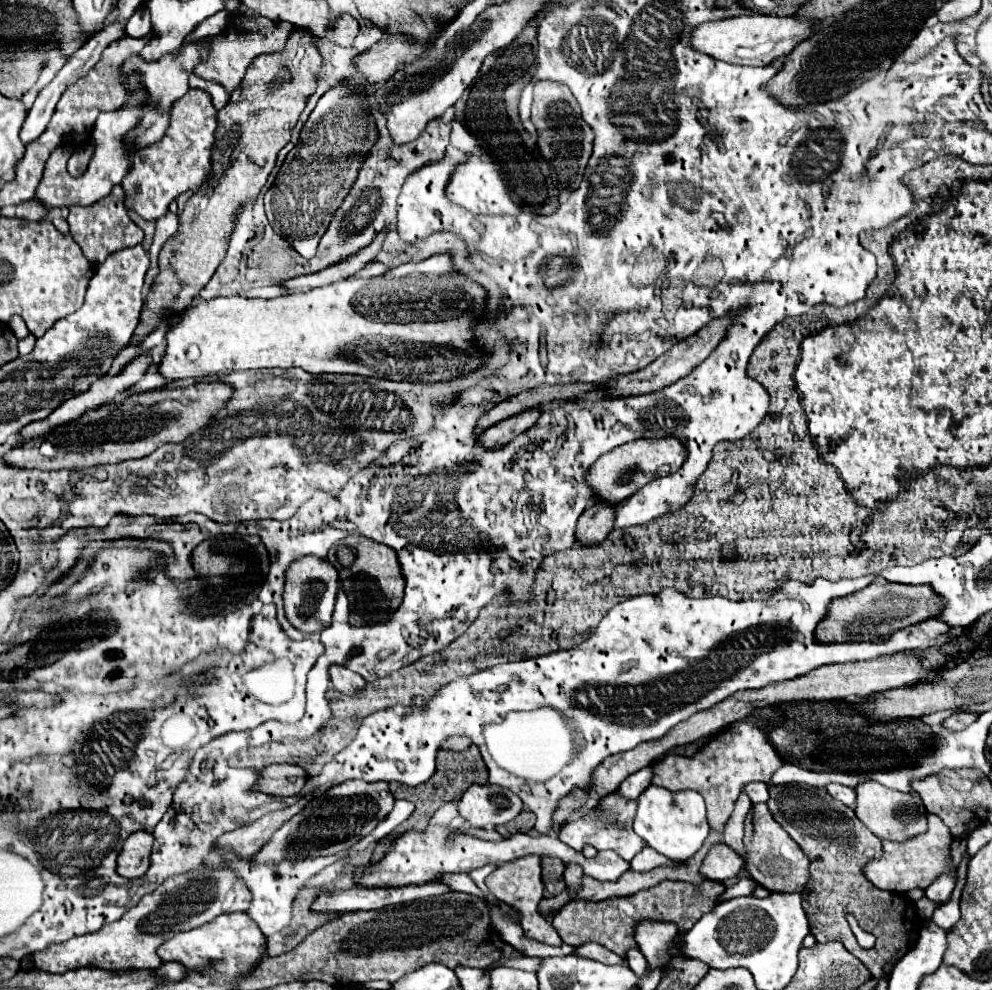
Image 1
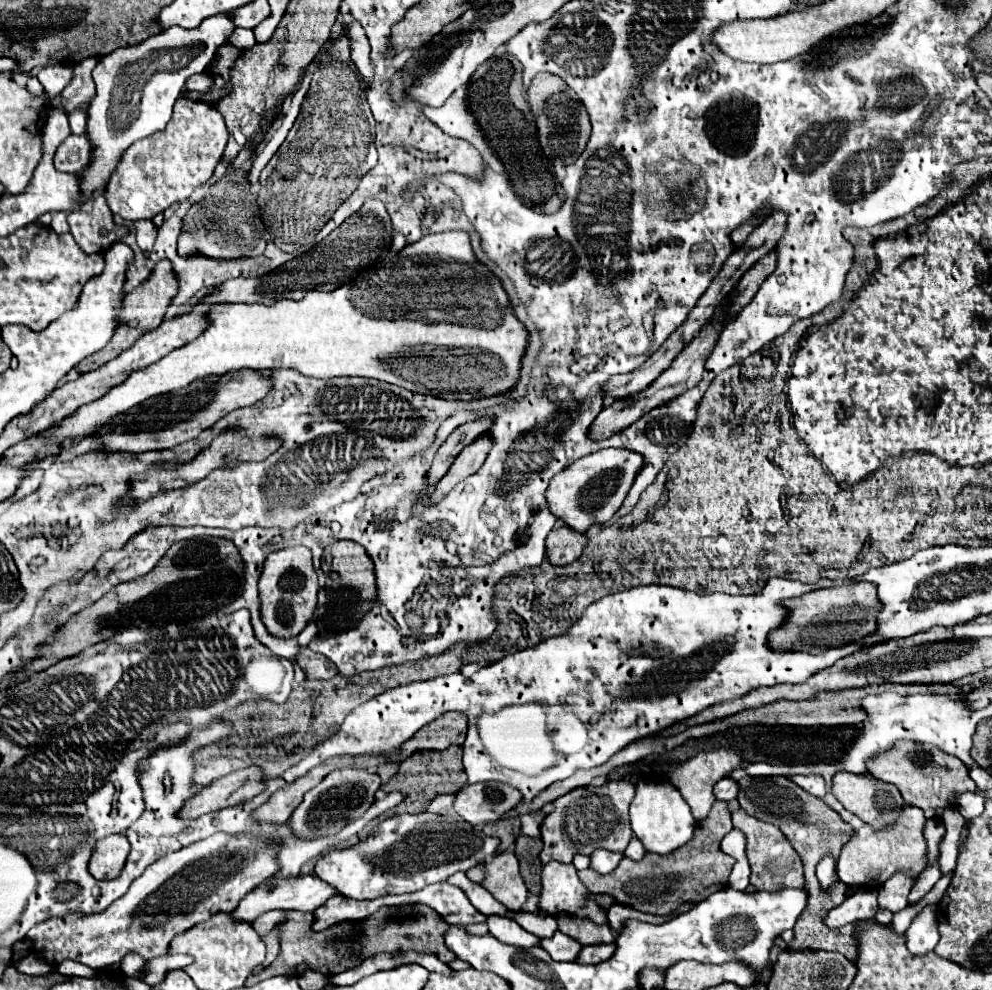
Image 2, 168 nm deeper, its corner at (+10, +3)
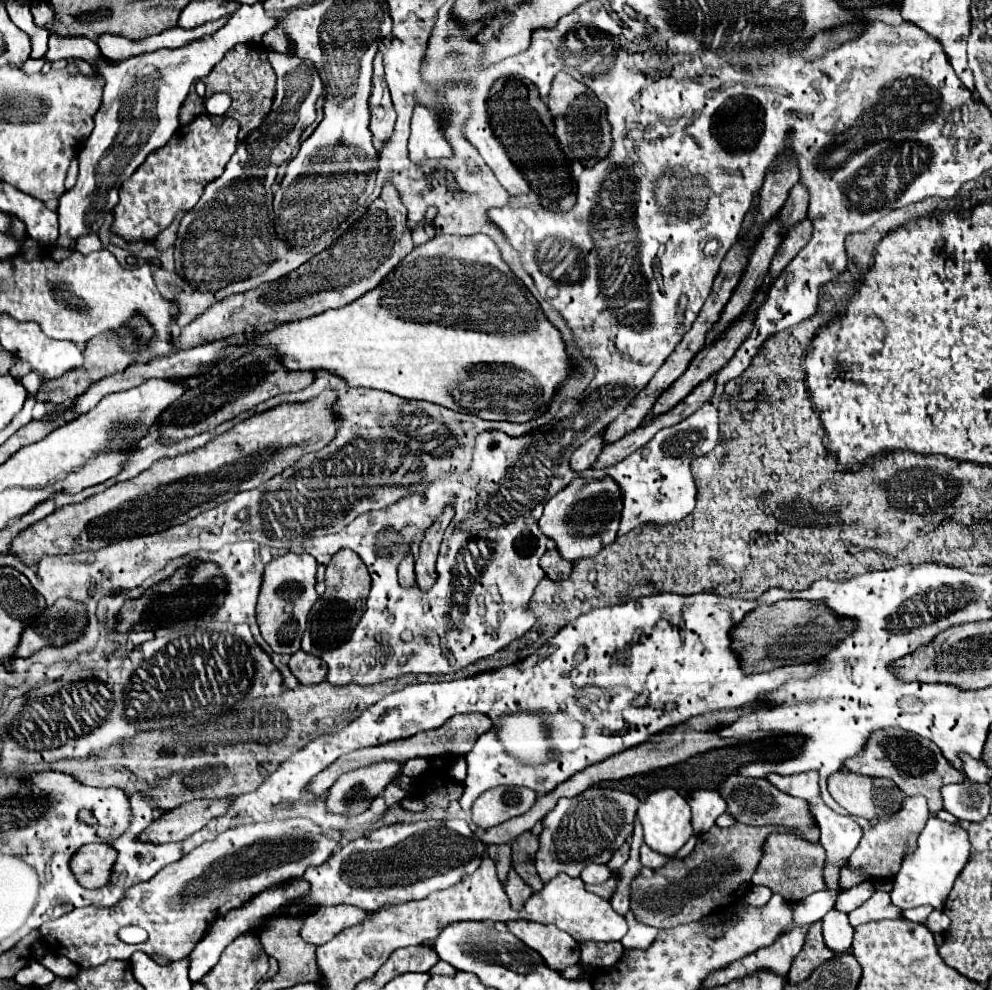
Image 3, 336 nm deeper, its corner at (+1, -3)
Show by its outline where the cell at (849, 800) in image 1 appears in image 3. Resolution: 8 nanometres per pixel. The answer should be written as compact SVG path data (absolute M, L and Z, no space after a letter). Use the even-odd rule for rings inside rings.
M806 771L806 773L796 773L796 775L774 775L774 773L770 773L766 779L772 785L776 785L782 793L788 793L792 797L806 799L806 801L822 801L816 771Z

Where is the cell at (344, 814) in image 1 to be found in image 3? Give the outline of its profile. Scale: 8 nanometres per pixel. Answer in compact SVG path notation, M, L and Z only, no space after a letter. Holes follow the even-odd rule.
M382 761L340 775L328 791L328 809L340 815L358 815L366 811L370 801L400 773L400 767L402 765L396 765L396 761Z

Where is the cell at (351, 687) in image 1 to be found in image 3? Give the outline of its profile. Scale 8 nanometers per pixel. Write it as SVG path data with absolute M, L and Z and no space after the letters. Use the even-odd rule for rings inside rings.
M298 651L290 657L288 667L292 675L302 683L302 685L316 685L322 683L326 677L326 667L324 661L320 661L316 655Z

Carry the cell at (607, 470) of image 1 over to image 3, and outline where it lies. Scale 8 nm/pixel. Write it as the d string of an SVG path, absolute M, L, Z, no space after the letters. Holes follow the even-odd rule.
M576 477L566 489L556 493L546 503L538 527L548 539L556 543L560 557L568 561L578 561L584 557L594 557L600 551L600 547L610 545L616 539L620 513L622 513L622 493L612 479L588 481L584 477Z

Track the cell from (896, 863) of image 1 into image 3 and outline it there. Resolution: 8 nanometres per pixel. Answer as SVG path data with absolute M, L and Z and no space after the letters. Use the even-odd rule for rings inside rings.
M906 797L902 809L896 815L892 815L884 821L876 821L872 827L868 827L864 831L864 837L862 837L860 845L856 847L856 851L852 853L852 857L848 861L850 869L864 871L866 879L870 879L870 881L892 879L900 869L904 851L916 847L916 837L924 829L928 815L930 813L928 813L924 797Z

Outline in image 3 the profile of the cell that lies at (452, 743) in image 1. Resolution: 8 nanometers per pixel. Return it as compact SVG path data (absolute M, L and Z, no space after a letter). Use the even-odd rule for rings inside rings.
M470 713L470 715L454 715L450 721L446 721L442 727L438 729L432 729L432 731L424 731L424 733L416 733L412 737L406 739L400 739L392 741L386 744L378 745L375 747L360 749L360 751L354 751L354 753L348 753L344 757L340 757L336 763L332 763L328 769L324 769L322 773L318 773L312 783L310 783L310 789L312 793L326 793L334 781L346 773L346 771L352 771L352 769L360 769L364 765L372 765L372 763L380 763L380 761L398 761L398 763L406 763L408 759L414 759L414 757L438 757L438 755L444 755L444 757L456 757L456 755L464 755L466 749L470 749L476 739L486 733L488 729L492 729L492 719L488 715L482 715L482 713Z

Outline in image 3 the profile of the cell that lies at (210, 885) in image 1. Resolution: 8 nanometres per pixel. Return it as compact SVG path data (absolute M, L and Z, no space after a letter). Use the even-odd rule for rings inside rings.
M286 819L286 821L264 821L264 823L240 825L240 827L224 831L222 835L218 835L212 841L202 843L192 853L184 855L180 861L166 865L152 879L138 883L138 885L132 885L128 889L128 893L124 893L124 901L120 901L116 907L106 909L106 907L94 907L92 905L92 907L74 909L74 911L66 913L64 917L58 917L54 921L44 923L40 927L40 933L52 945L52 951L56 955L64 955L84 969L98 967L98 965L106 963L108 959L128 961L128 957L132 957L134 951L144 951L148 955L162 955L168 961L178 961L178 959L190 955L196 941L202 939L206 929L210 929L210 925L218 917L222 917L230 909L244 905L256 893L260 893L272 885L300 877L306 867L322 865L332 855L332 851L338 847L340 837L342 837L340 829L324 831L322 827L318 827L310 819ZM126 925L144 927L148 931L148 939L140 945L122 943L118 939L116 931L120 927L126 927Z

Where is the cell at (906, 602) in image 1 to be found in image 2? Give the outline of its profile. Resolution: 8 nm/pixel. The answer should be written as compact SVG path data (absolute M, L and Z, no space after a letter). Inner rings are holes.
M855 581L851 585L817 589L803 597L789 599L787 607L791 609L791 613L785 619L783 627L769 633L769 645L777 651L821 653L823 649L845 647L853 641L859 641L859 639L875 633L879 607L883 607L883 603L879 603L873 583Z

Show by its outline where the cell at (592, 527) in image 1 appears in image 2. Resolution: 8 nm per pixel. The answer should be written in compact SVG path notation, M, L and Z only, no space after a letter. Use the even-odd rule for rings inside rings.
M557 525L547 535L547 555L553 565L567 565L583 555L587 533L579 533L567 525Z

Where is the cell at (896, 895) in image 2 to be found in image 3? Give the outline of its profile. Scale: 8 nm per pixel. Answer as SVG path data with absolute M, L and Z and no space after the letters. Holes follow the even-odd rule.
M930 817L916 841L916 849L912 853L904 853L904 863L900 867L900 873L896 873L894 877L894 889L890 893L892 903L902 911L920 905L932 905L934 909L942 909L968 857L970 839L966 829L954 823L946 823L938 817Z

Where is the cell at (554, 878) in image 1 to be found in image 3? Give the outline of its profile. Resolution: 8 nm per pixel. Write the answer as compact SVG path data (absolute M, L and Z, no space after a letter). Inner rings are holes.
M530 831L520 835L512 841L512 867L514 871L524 879L526 885L530 885L534 891L540 891L544 883L540 881L536 867L534 867L534 855L538 851L538 837Z

